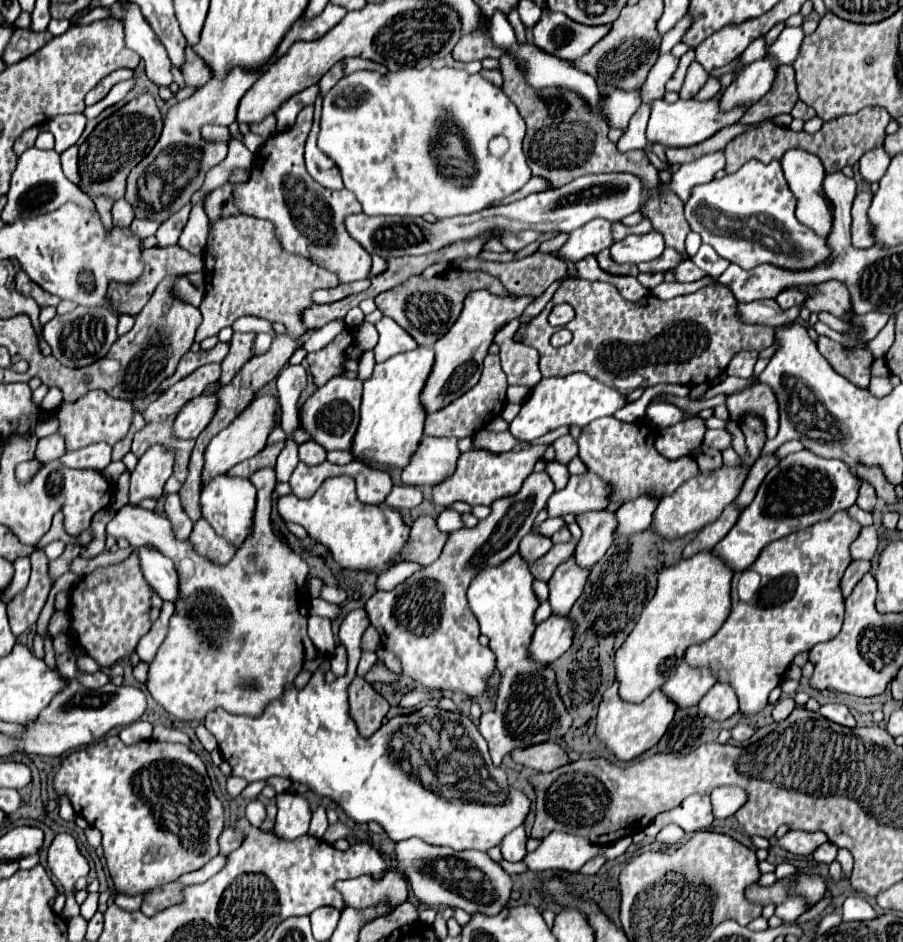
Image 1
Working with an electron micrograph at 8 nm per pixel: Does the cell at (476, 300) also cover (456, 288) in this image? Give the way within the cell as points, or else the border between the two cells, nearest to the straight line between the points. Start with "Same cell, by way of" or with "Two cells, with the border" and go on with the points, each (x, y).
Two cells, with the border (433, 347), (451, 329), (453, 323), (457, 321), (464, 307), (464, 300), (471, 291), (487, 290), (496, 296), (508, 296), (509, 294)

